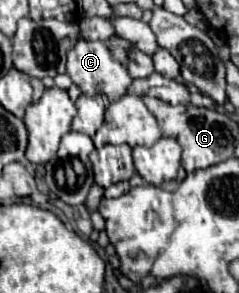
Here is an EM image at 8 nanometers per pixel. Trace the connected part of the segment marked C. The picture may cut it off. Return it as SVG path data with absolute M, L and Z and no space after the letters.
M78 40L76 46L68 52L68 62L66 62L66 74L72 78L74 84L80 86L84 94L106 94L110 100L118 100L124 96L126 86L130 86L132 78L128 70L114 60L108 44L98 42L98 40Z

